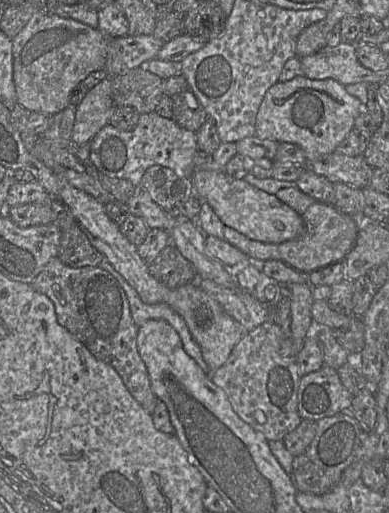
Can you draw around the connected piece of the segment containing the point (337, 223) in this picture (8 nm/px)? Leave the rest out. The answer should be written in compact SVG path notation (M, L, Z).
M250 173L243 180L268 194L275 195L278 200L302 216L302 233L292 240L277 244L255 241L225 226L211 206L202 201L200 213L195 221L206 236L226 240L245 253L256 264L267 260L279 260L298 271L305 272L324 268L331 263L342 262L354 248L359 230L356 223L359 223L359 218L342 213L334 205L317 202L308 194L300 191L295 182L279 181L273 178L259 179Z

